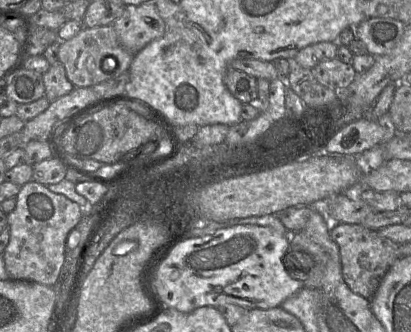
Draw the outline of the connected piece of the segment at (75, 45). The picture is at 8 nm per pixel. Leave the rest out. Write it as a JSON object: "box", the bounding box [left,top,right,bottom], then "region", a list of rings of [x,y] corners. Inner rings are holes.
{"box":[58,24,134,87],"region":[[[112,24],[86,27],[71,39],[61,41],[58,60],[63,64],[67,78],[74,87],[92,87],[128,71],[134,55],[119,41]]]}

